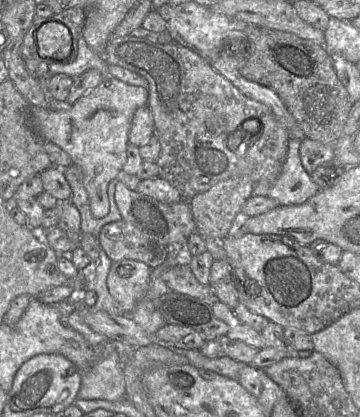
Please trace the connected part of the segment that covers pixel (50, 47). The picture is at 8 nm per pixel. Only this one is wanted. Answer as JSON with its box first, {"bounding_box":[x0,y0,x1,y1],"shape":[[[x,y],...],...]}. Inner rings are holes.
{"bounding_box":[37,21,73,64],"shape":[[[58,21],[44,24],[37,33],[38,51],[48,64],[67,63],[73,51],[73,37],[70,29]]]}

